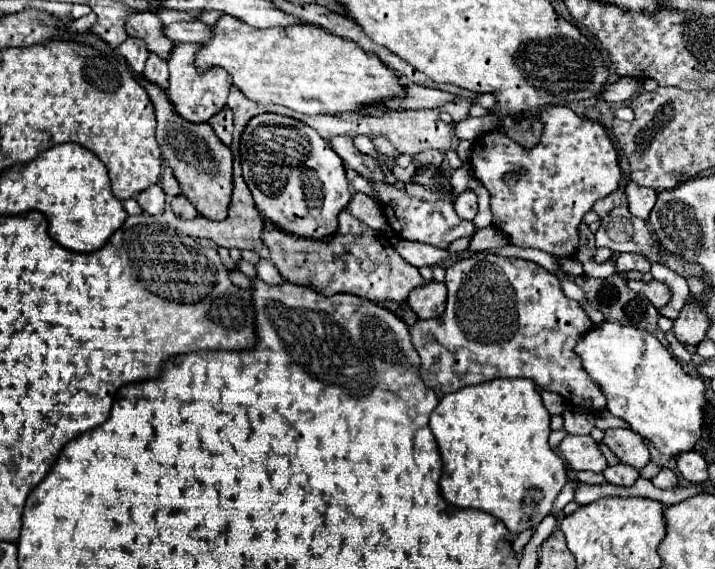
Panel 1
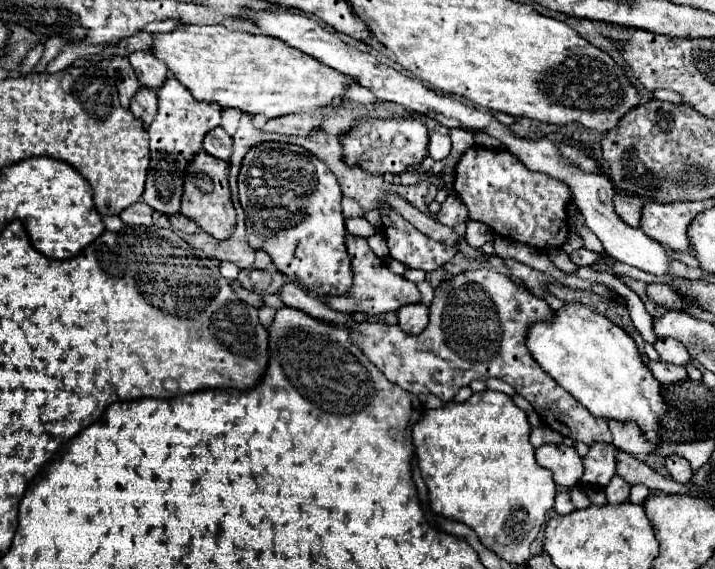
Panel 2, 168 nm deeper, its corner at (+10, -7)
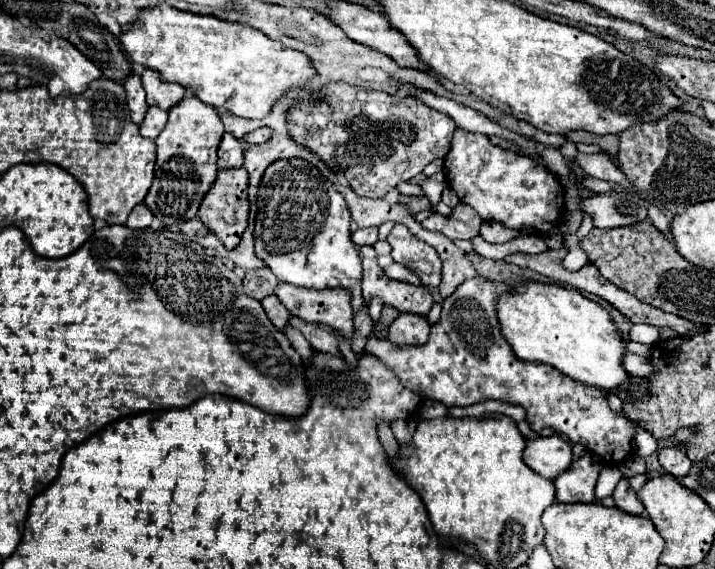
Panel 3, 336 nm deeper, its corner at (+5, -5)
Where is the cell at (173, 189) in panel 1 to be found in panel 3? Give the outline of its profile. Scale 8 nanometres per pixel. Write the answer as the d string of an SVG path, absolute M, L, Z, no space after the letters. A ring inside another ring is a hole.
M184 98L178 106L168 112L168 124L156 138L158 158L154 170L154 184L144 200L152 214L164 222L164 226L174 226L196 218L206 190L210 190L214 178L218 176L218 146L224 136L224 126L218 112L212 106L202 104L198 98Z

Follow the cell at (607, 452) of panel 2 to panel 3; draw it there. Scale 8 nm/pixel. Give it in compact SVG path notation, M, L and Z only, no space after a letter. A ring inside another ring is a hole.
M586 454L570 464L570 468L554 478L558 502L594 502L594 488L600 474L600 460Z

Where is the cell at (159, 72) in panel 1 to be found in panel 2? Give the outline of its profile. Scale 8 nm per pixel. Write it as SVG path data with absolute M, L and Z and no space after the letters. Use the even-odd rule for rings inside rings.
M139 88L137 96L133 96L133 100L131 100L129 110L135 116L139 116L147 128L153 122L155 112L157 112L157 92L149 92L147 88Z

